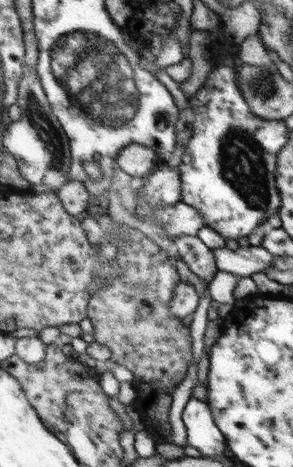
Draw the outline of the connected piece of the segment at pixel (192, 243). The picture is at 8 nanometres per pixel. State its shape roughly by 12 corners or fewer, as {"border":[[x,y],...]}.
{"border":[[198,235],[174,240],[190,270],[206,282],[218,271],[216,258]]}

